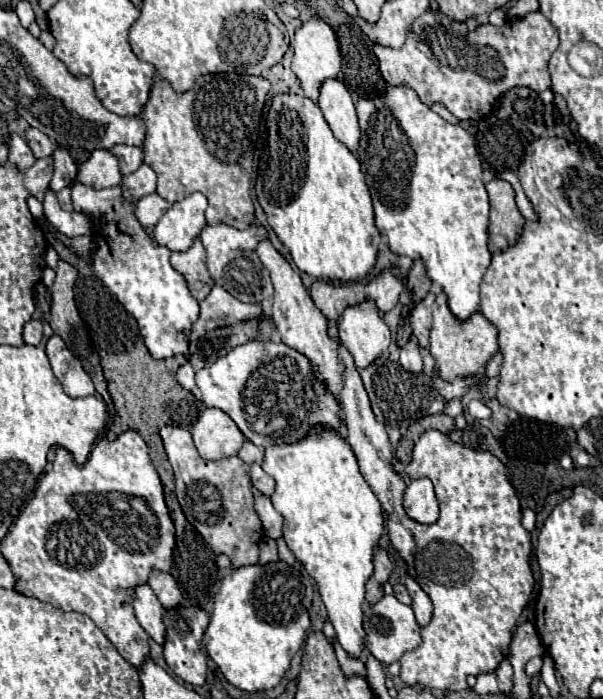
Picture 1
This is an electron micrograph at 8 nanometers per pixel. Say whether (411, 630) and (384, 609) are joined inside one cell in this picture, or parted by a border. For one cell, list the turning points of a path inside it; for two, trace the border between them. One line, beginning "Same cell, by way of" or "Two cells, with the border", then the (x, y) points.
Same cell, by way of (402, 611)

